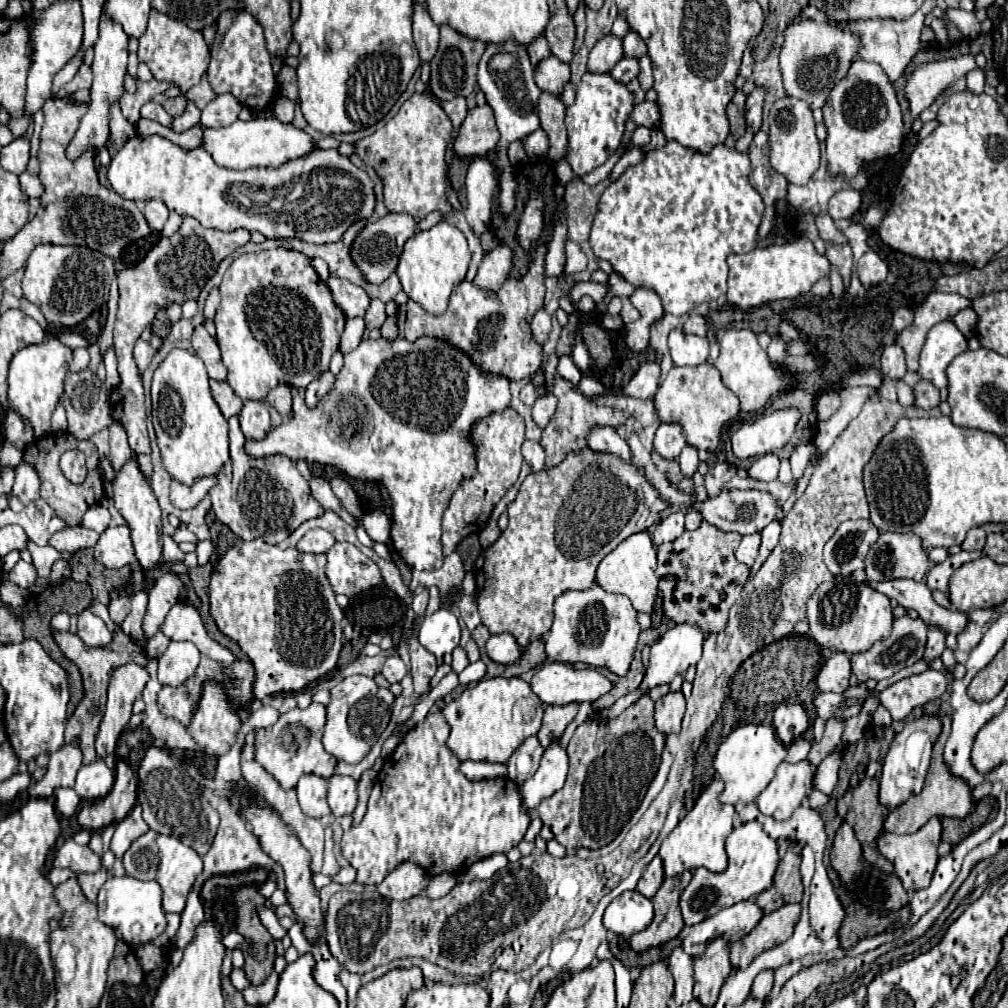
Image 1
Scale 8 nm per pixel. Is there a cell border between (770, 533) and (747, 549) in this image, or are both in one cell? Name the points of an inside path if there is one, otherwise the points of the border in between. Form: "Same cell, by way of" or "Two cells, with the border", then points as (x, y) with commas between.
Two cells, with the border (749, 568), (751, 568), (751, 566), (754, 564), (755, 558), (758, 556), (759, 553), (759, 548), (761, 545), (760, 532)

